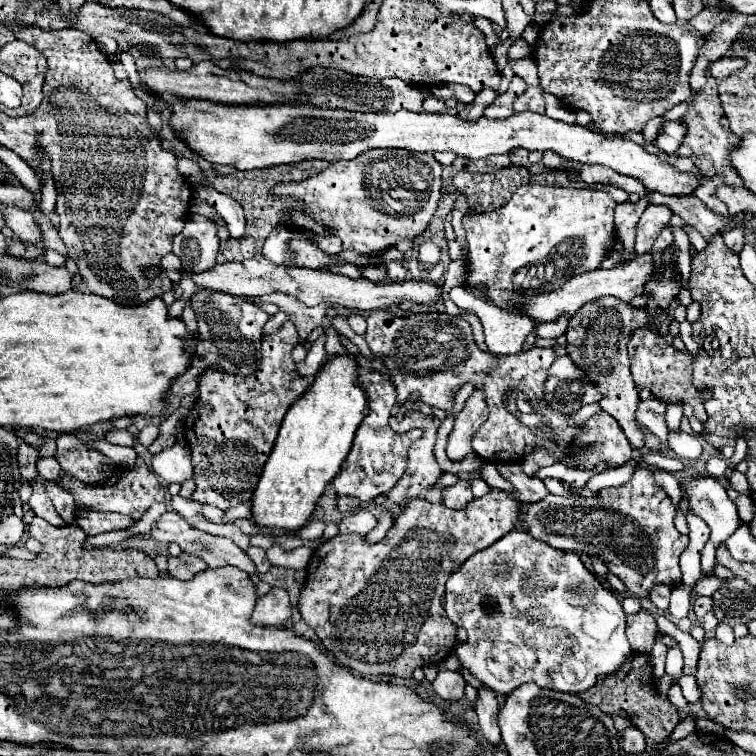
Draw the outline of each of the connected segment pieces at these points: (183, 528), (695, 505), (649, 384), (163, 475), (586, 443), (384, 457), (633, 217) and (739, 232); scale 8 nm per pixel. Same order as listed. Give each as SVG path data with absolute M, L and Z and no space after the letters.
M165 512L151 528L149 534L143 534L143 538L149 538L149 540L155 540L155 542L163 542L163 544L179 544L179 548L187 554L193 554L193 556L199 556L201 560L207 562L209 568L223 568L223 566L235 566L239 570L245 570L247 574L255 574L255 564L251 562L251 558L241 552L231 540L227 538L219 538L219 536L211 536L211 534L205 534L201 530L195 530L193 526L187 524L185 518L181 518L179 514L175 512Z
M687 478L685 482L685 488L687 488L687 504L689 504L689 508L697 514L697 516L701 516L705 522L707 522L707 526L711 528L711 538L709 538L709 542L705 544L705 548L703 548L703 554L701 554L701 570L705 572L705 574L709 574L709 572L713 572L713 568L715 568L715 548L717 548L717 544L719 542L725 542L743 522L739 522L741 518L739 518L739 514L737 514L737 508L735 508L735 502L727 496L727 492L725 492L725 488L715 480L715 478Z
M647 324L631 334L629 358L631 358L631 372L635 374L637 388L647 388L655 398L665 400L667 404L691 404L694 409L693 415L702 423L707 421L708 416L698 391L691 384L693 356L689 350L677 350L657 332L655 326Z
M179 432L177 442L165 450L161 450L159 454L153 456L151 460L151 468L153 472L163 480L163 482L185 482L193 476L193 464L191 464L191 452L189 446L183 438L183 434Z
M597 412L585 422L585 432L577 440L577 456L569 460L581 460L585 468L593 468L599 462L607 462L609 468L629 462L633 448L627 442L621 426L607 412Z
M365 370L359 374L359 386L363 388L367 396L367 406L369 414L363 418L359 424L353 446L347 454L347 458L341 464L339 474L333 478L333 486L339 496L355 496L361 502L371 502L375 496L389 492L397 480L405 474L407 470L407 452L409 446L421 438L421 430L409 430L405 434L399 434L391 430L389 426L389 412L395 404L395 388L387 376L375 370Z
M645 196L635 204L619 204L615 208L615 228L619 234L619 240L625 246L627 254L635 254L633 244L635 244L635 226L643 214L643 210L651 204L651 200Z
M735 228L735 230L723 234L725 246L727 246L733 254L739 254L741 248L743 248L743 244L741 244L741 236L743 236L743 228Z

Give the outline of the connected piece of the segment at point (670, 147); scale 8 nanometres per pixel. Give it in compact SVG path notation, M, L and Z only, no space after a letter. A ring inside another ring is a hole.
M663 122L661 130L655 138L655 144L665 154L675 154L677 148L681 146L683 136L685 136L685 124L681 124L681 122Z

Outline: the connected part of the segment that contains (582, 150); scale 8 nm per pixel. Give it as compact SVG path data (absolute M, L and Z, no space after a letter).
M179 100L171 104L171 128L179 140L183 140L197 156L205 158L211 164L233 166L237 170L255 170L255 168L269 168L277 164L291 164L301 160L353 160L361 152L371 148L405 148L411 152L445 152L451 150L457 156L473 158L487 158L491 154L507 154L509 150L521 146L527 150L553 150L559 156L583 164L601 164L607 166L623 176L633 176L643 182L647 194L659 192L665 196L689 196L701 184L701 176L693 172L679 172L669 162L661 162L657 156L647 154L641 144L623 138L605 138L601 134L589 132L583 126L569 126L565 122L553 120L543 114L535 112L519 112L505 120L491 120L479 118L475 122L461 120L449 114L427 114L427 112L407 112L399 110L395 114L361 114L361 112L347 112L347 110L327 110L309 104L273 104L273 106L229 106L229 104L215 104L209 100Z

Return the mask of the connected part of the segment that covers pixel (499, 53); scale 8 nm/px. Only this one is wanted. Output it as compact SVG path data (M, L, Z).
M499 43L492 49L492 55L499 70L503 70L507 64L507 54L509 46L505 43Z

